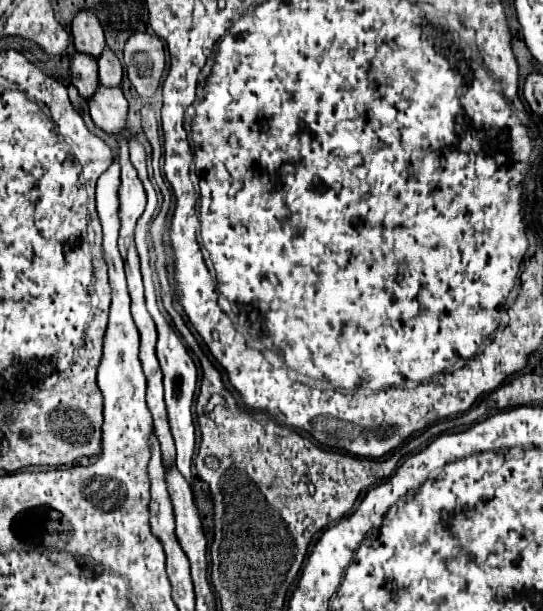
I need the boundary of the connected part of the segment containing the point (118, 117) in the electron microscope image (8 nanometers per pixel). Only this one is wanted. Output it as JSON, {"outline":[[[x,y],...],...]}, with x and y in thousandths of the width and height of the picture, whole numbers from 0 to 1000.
{"outline":[[[190,137],[179,141],[175,154],[164,157],[164,183],[168,183],[168,193],[175,200],[179,209],[193,213],[197,219],[223,219],[234,206],[234,164],[223,151],[223,144],[197,144]]]}

